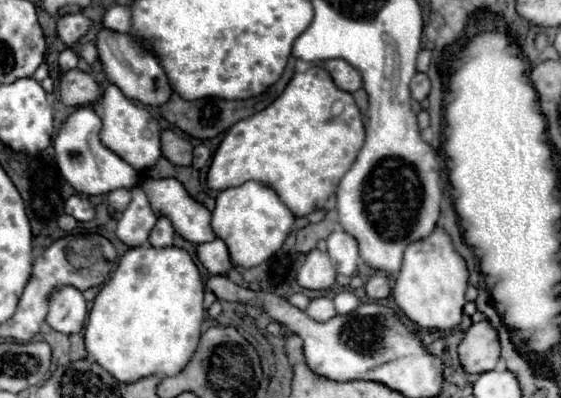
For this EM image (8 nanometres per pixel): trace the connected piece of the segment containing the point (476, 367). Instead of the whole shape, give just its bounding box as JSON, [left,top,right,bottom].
[459,319,501,375]

